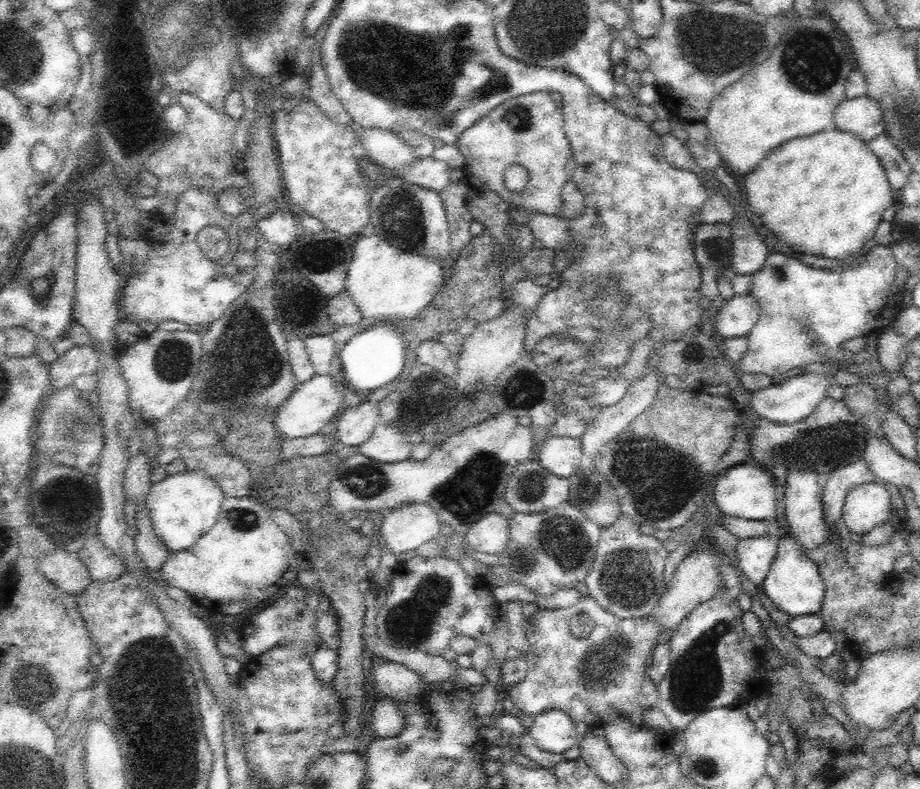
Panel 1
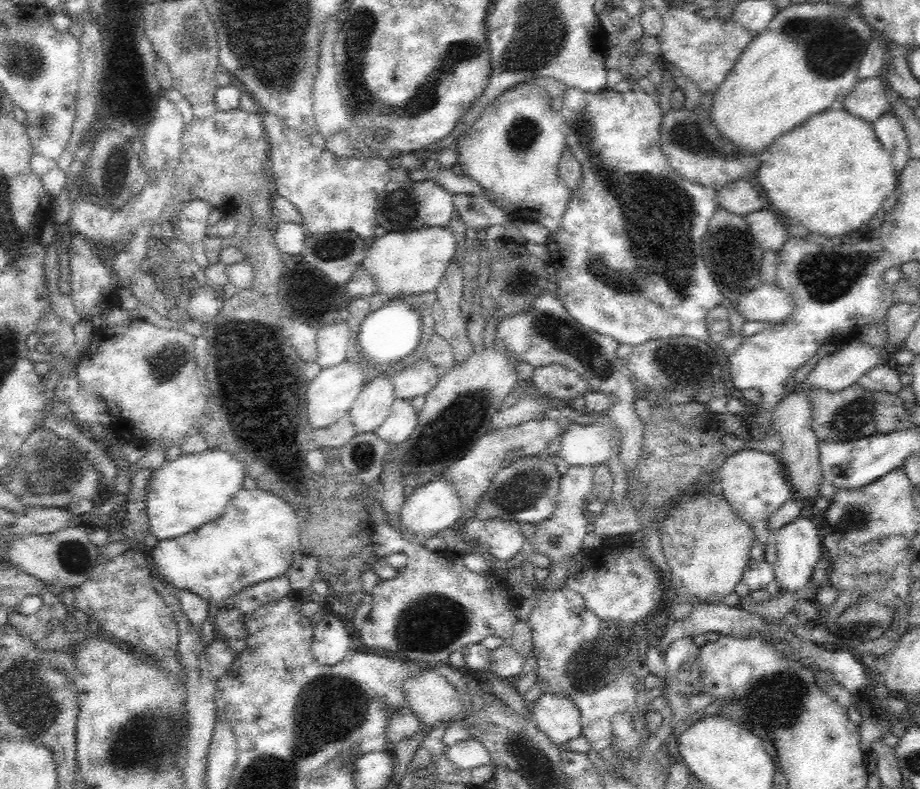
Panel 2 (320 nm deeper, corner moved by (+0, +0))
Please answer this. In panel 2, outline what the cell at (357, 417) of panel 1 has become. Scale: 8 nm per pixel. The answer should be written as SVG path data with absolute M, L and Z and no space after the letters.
M378 376L365 384L347 413L356 432L375 432L388 418L391 404L396 399L394 385L388 376Z

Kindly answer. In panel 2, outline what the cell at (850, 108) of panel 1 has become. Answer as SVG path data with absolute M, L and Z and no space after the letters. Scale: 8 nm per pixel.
M870 77L859 80L842 103L842 108L854 116L873 123L886 111L891 104L886 96L887 82L884 77Z

